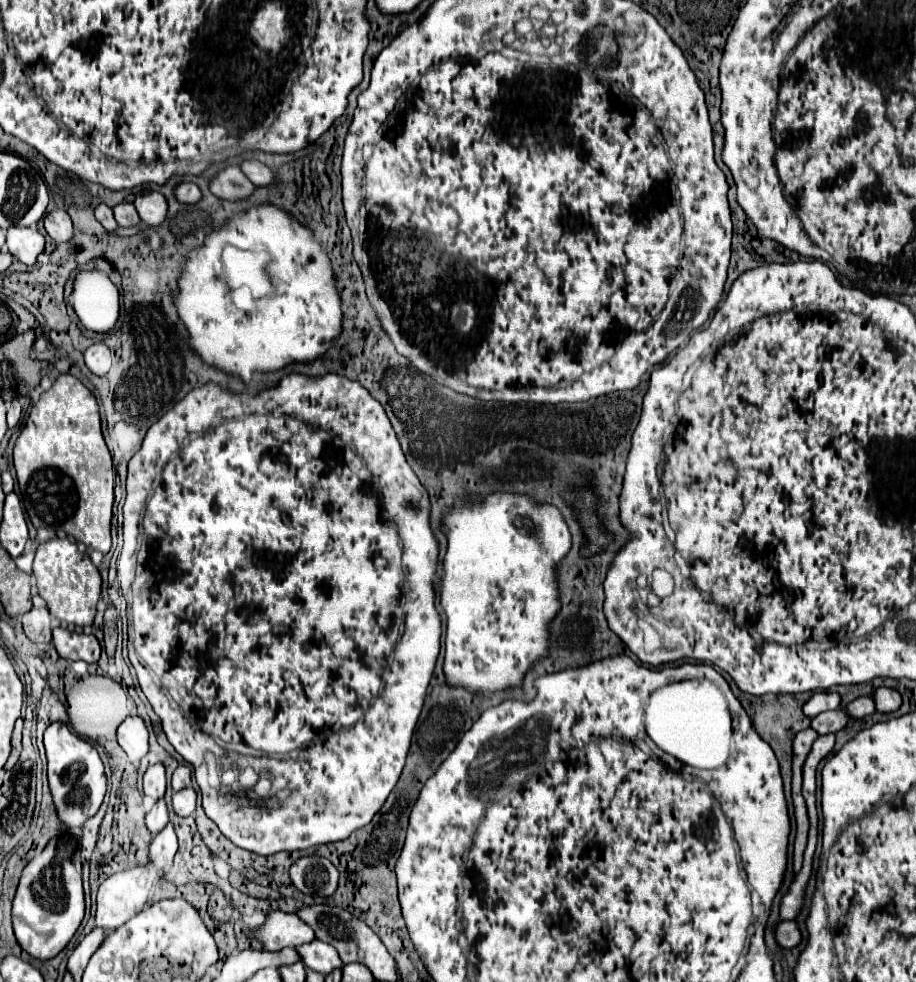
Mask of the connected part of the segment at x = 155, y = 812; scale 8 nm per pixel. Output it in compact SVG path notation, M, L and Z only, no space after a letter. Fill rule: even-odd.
M160 799L156 801L156 805L150 809L150 813L146 813L146 825L150 829L150 833L158 833L160 829L164 829L164 825L168 823L168 807L166 801Z

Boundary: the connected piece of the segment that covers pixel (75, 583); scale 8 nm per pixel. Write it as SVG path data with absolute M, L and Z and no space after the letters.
M50 539L38 545L34 558L34 577L40 597L46 601L50 615L70 625L92 625L96 603L100 599L100 573L86 553L68 539Z

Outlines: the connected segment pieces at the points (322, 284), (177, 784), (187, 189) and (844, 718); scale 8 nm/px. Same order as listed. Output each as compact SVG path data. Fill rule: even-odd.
M262 205L262 207L258 207L258 209L256 209L256 207L254 207L254 209L250 209L250 211L248 211L248 213L242 213L242 215L236 215L236 217L234 217L234 219L232 219L232 221L228 221L228 223L226 223L226 225L224 225L224 227L222 227L222 229L220 229L220 231L214 231L214 233L212 233L212 235L208 235L208 237L206 237L206 243L204 243L204 249L202 249L202 247L200 247L200 249L196 249L196 251L190 251L190 255L188 255L188 259L186 259L186 265L184 265L184 275L182 275L182 277L180 277L180 279L178 279L178 287L180 287L180 293L178 293L178 295L176 295L176 307L178 307L178 315L180 315L180 319L182 319L182 321L184 321L184 325L188 325L188 327L186 327L186 329L188 329L188 333L190 333L190 343L192 343L192 349L194 349L194 351L196 351L196 353L198 353L198 355L200 355L200 357L202 357L202 359L204 359L204 361L206 361L206 363L210 363L210 365L216 365L216 367L220 367L220 369L226 369L226 373L236 373L236 375L240 375L240 377L242 377L242 379L244 379L244 381L250 381L250 377L252 377L252 373L254 373L254 371L262 371L262 373L266 373L266 371L276 371L276 369L282 369L282 367L284 367L284 365L288 365L288 363L292 363L292 361L312 361L312 359L316 359L316 357L320 357L320 355L322 355L322 353L326 353L326 349L328 349L328 347L330 347L330 341L332 341L332 339L334 339L334 337L338 337L338 335L340 335L340 329L342 329L342 309L340 309L340 295L338 295L338 291L336 291L336 287L334 287L334 271L332 271L332 265L330 265L330 261L328 261L328 255L326 255L326 253L324 253L324 251L322 251L322 245L320 245L320 243L318 243L318 241L316 241L316 239L314 239L314 237L312 237L312 233L310 233L310 229L306 229L306 227L304 227L304 225L300 225L300 223L298 223L298 221L296 221L296 219L294 219L294 217L290 217L290 215L288 215L288 213L284 213L284 211L280 211L280 209L276 209L276 207L268 207L268 205ZM224 245L256 245L256 249L260 249L260 247L262 247L262 249L264 249L264 251L268 251L268 255L270 255L270 257L272 257L272 265L268 265L268 267L270 267L270 269L268 269L268 275L270 275L270 277L272 277L272 285L276 285L276 289L274 289L274 293L272 293L272 297L264 297L264 301L260 301L260 309L257 309L257 307L256 307L256 305L255 305L255 300L256 300L256 299L254 299L254 303L252 303L252 309L238 309L238 303L236 303L236 293L232 293L232 285L228 285L228 279L227 279L227 278L228 278L228 277L224 277L224 267L222 267L222 264L223 264L223 266L224 266L224 257L220 257L220 249L224 249Z
M180 765L176 771L174 771L174 775L172 775L172 787L174 787L174 791L180 791L180 789L184 789L184 787L190 787L190 775L192 775L192 771L190 771L190 767L188 765Z
M182 183L178 189L176 189L176 197L182 201L182 203L198 203L202 199L202 191L196 183Z
M846 709L826 711L826 713L820 713L816 719L812 719L812 729L816 729L820 735L836 733L836 731L844 729L848 721L850 721L850 717L848 717Z

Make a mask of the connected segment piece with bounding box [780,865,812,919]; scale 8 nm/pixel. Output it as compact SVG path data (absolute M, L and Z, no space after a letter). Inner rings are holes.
M804 865L800 869L800 873L796 875L788 895L784 895L782 899L782 905L780 905L780 915L782 919L796 919L802 911L802 905L804 905L804 891L806 891L806 885L808 885L808 879L810 879L810 873L812 869L808 865Z

